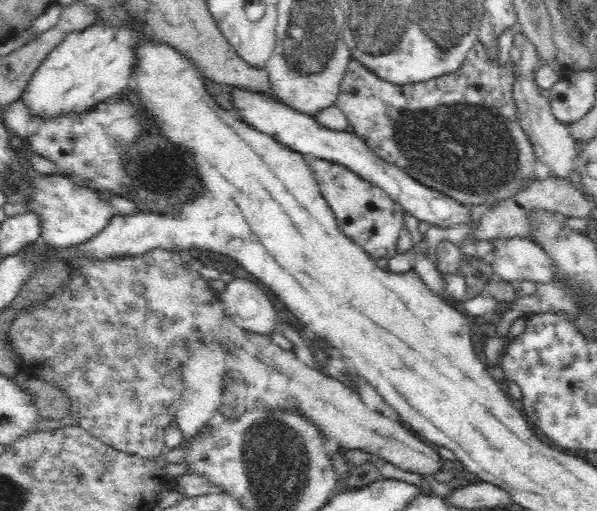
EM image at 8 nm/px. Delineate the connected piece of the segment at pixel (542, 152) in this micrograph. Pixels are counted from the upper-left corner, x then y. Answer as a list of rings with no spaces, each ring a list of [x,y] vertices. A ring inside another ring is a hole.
[[[517,24],[515,28],[517,33],[513,35],[513,43],[509,49],[510,64],[514,72],[511,98],[513,98],[513,106],[519,116],[521,128],[532,145],[536,159],[545,163],[550,173],[569,175],[570,171],[576,167],[573,164],[573,159],[580,148],[570,137],[567,123],[561,122],[553,113],[549,96],[541,94],[536,79],[533,78],[536,73],[535,67],[539,61],[535,46],[529,42],[521,25]]]

